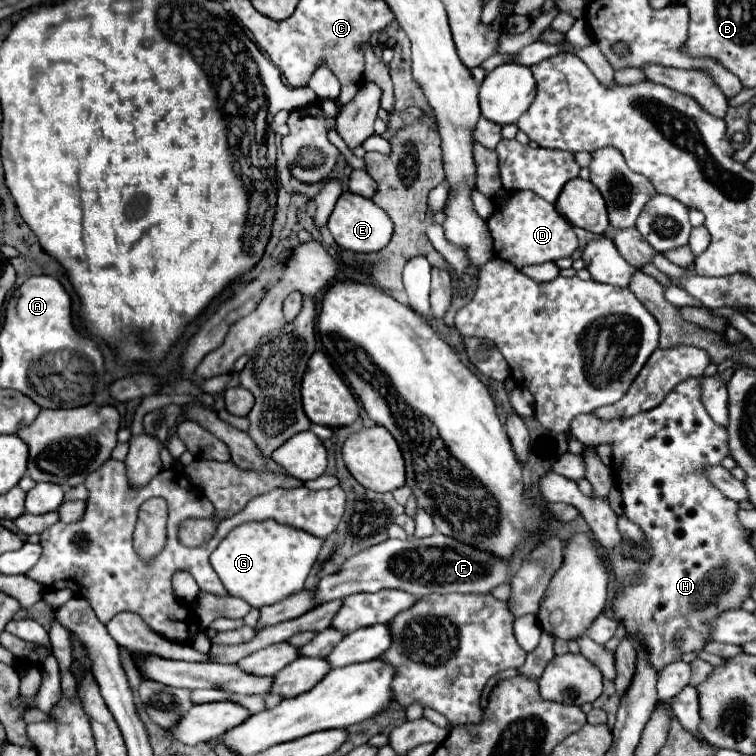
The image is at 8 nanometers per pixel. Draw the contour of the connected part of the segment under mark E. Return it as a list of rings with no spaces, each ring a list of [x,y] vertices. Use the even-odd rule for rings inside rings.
[[[344,192],[338,198],[336,206],[334,206],[334,212],[330,214],[328,230],[332,232],[332,236],[334,236],[334,240],[340,248],[368,254],[368,252],[382,250],[390,242],[390,238],[392,238],[392,220],[372,200],[368,200],[364,196],[358,196],[358,194],[352,194],[352,192]]]

